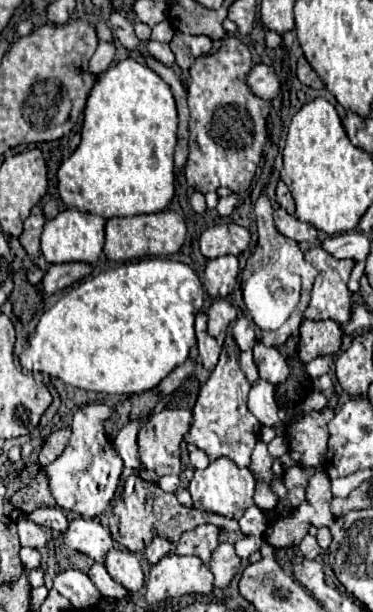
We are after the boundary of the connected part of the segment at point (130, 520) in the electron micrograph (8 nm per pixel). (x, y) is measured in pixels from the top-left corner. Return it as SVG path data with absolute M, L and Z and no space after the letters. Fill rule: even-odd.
M132 474L124 486L120 496L114 497L109 508L105 511L108 514L109 530L112 538L128 548L130 552L140 552L154 536L164 536L170 542L178 542L180 536L188 530L194 530L196 526L206 522L206 514L196 508L186 508L178 502L176 494L168 494L158 488L158 484L146 482L140 476Z

